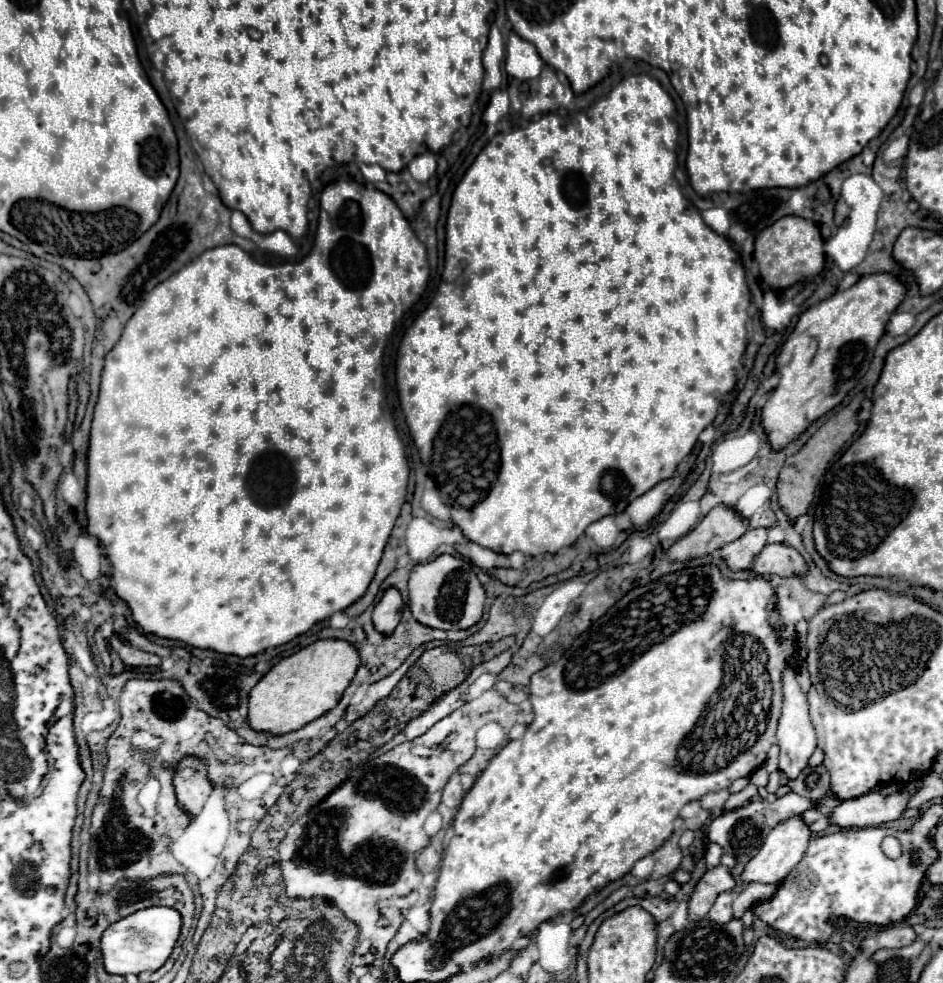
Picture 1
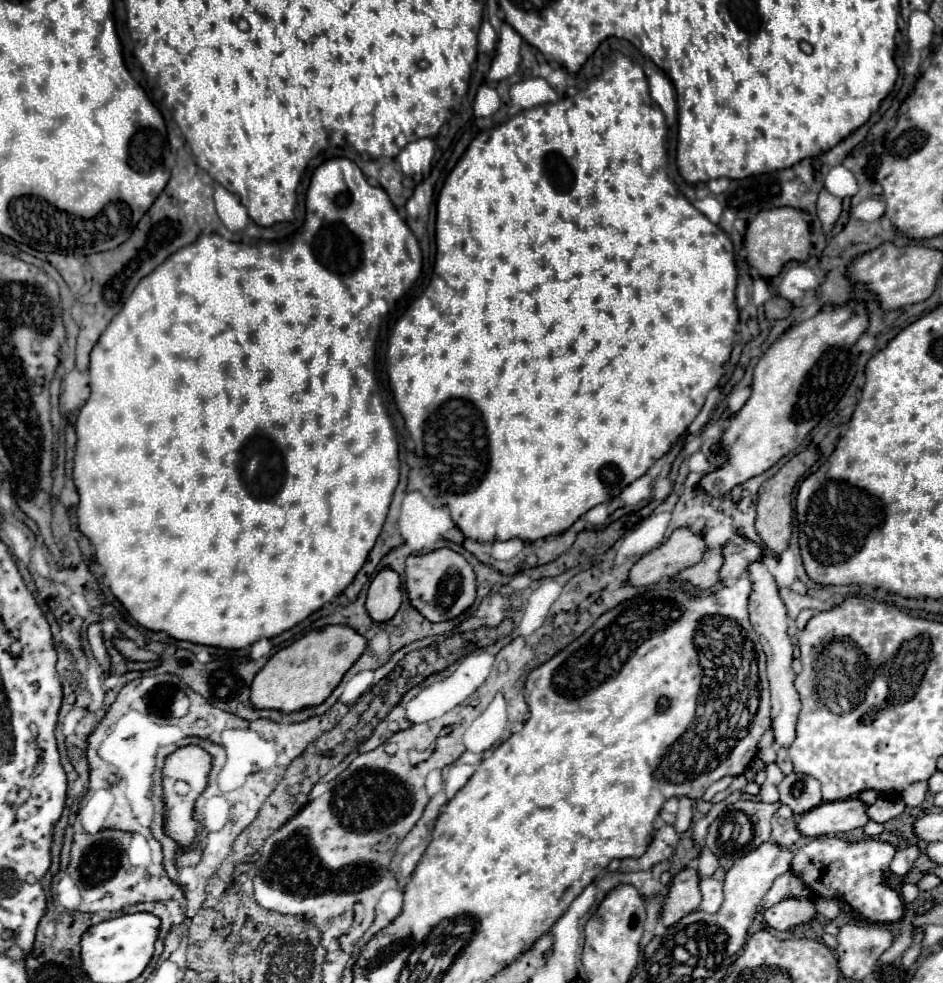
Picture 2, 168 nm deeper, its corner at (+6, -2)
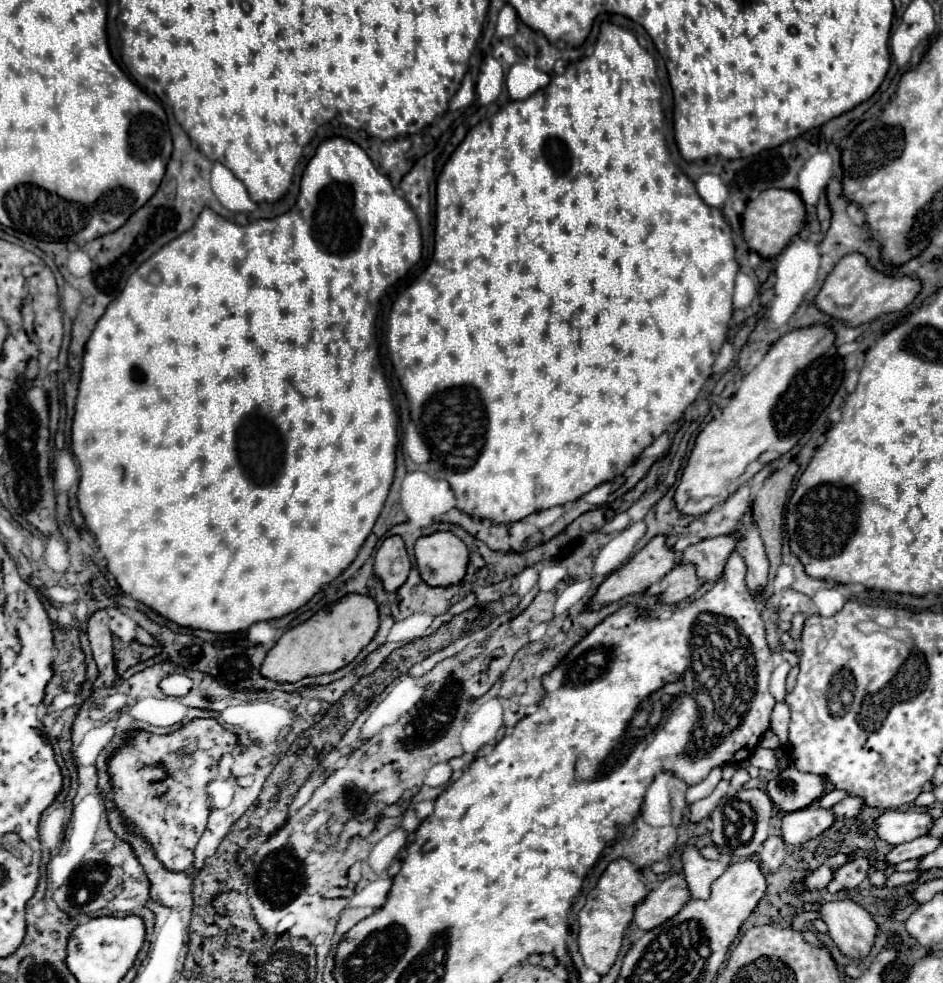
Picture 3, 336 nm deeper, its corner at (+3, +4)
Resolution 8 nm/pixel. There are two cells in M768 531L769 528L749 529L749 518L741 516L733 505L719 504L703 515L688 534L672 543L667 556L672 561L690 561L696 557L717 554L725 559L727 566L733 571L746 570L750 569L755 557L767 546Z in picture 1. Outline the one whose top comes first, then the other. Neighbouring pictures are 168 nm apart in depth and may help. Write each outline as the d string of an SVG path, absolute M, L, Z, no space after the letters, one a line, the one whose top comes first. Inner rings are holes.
M719 504L701 517L696 527L694 527L684 537L676 540L674 544L667 551L669 560L672 561L690 561L690 559L701 557L705 555L713 555L717 550L726 546L730 542L743 536L749 529L749 518L741 516L733 505Z
M769 528L748 529L743 536L717 550L716 554L725 559L733 571L750 569L755 557L768 544L768 531Z

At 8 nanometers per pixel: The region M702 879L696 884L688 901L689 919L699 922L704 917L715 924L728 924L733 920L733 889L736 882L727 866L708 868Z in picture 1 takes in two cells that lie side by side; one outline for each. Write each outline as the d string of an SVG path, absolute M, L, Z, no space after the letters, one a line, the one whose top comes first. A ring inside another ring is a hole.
M727 866L708 868L705 872L688 901L689 919L693 922L699 922L707 917L719 893L731 892L736 886L731 869Z
M733 891L719 893L718 899L709 914L707 914L707 919L712 920L715 924L728 924L728 922L733 920L732 904L735 897L736 893Z

